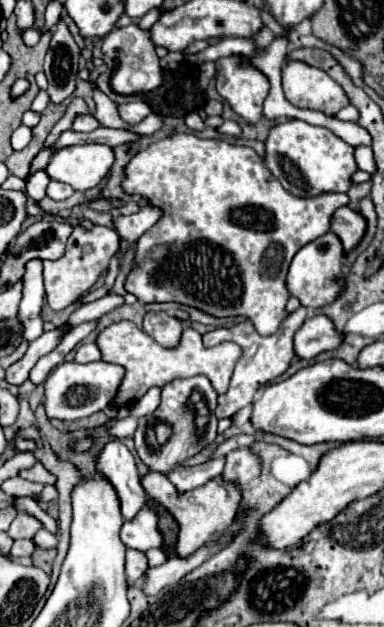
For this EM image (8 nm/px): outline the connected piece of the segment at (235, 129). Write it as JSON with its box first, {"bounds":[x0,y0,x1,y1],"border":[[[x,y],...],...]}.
{"bounds":[216,120,241,137],"border":[[[234,120],[225,121],[221,126],[216,128],[223,136],[235,137],[241,133],[241,125]]]}

